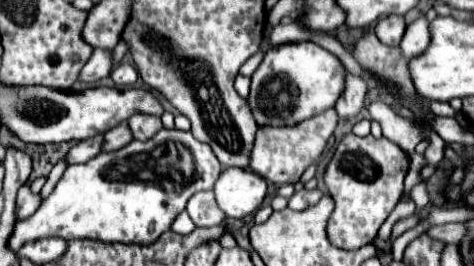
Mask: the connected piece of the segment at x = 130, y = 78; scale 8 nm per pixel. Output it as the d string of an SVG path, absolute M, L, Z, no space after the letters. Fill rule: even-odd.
M119 64L119 66L115 66L115 70L111 72L111 78L113 78L113 82L115 82L117 86L133 86L133 84L137 82L139 74L137 74L135 66L131 66L131 64Z

